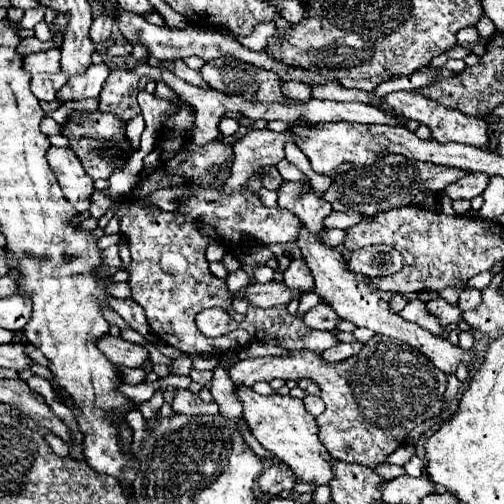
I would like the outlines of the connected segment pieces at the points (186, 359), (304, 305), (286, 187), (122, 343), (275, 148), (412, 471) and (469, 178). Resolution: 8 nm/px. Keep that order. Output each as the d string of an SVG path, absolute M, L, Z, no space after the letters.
M180 354L180 356L174 358L172 364L170 364L170 374L188 376L190 370L192 370L192 356L188 356L188 354Z
M308 292L308 294L304 294L302 298L300 298L300 306L298 306L298 314L302 316L306 310L310 310L312 306L316 306L318 302L322 302L322 298L320 296L316 296L314 292Z
M284 180L278 188L278 206L292 210L312 232L322 230L322 220L332 212L332 206L322 198L322 194L312 190L310 182Z
M104 334L96 342L96 348L102 350L112 364L128 366L128 368L140 368L144 364L144 360L148 358L146 348L132 344L132 342L126 342L122 336Z
M252 130L248 132L246 136L242 136L236 144L234 144L234 162L232 162L232 174L230 178L226 180L226 190L228 192L234 192L234 190L240 190L246 180L250 176L254 176L262 166L276 166L282 159L284 159L284 147L286 142L296 142L296 134L292 130L286 130L286 132L270 132L270 130Z
M414 456L410 462L406 462L404 468L406 468L406 474L410 474L410 476L424 476L426 474L426 466L418 456Z
M470 172L466 174L464 178L452 182L450 186L444 188L446 196L452 198L452 200L460 200L460 198L466 198L466 200L472 200L474 196L482 194L488 186L488 174L486 172Z

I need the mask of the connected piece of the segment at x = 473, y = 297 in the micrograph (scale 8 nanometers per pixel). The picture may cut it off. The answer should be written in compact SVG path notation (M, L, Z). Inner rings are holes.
M470 288L470 290L464 290L460 292L460 300L458 300L458 308L462 312L468 312L468 310L474 310L478 308L482 302L482 292L478 288Z

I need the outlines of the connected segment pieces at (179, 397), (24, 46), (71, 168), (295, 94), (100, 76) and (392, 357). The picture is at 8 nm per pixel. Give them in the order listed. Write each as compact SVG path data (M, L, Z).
M176 390L174 402L172 402L174 412L178 414L186 414L186 416L214 416L218 412L218 404L208 404L202 402L194 392L190 390Z
M32 36L32 38L24 38L24 40L22 40L22 44L18 46L18 54L28 56L28 54L32 54L32 52L44 52L44 50L50 50L52 46L54 46L52 40L42 42L42 40L38 40L36 36Z
M50 146L48 150L48 164L52 166L64 198L76 208L79 213L90 208L90 194L94 192L92 188L92 178L84 172L80 160L76 158L72 148L54 148Z
M282 82L282 84L280 84L280 90L282 90L286 96L294 98L294 100L308 102L308 100L312 98L310 86L306 86L306 84L302 84L302 82Z
M102 62L102 64L90 64L82 74L72 76L66 86L62 86L56 96L62 102L68 100L82 100L82 98L94 98L100 94L104 80L108 78L110 68Z
M374 334L358 354L342 362L330 364L312 350L292 350L284 356L264 356L240 360L232 366L234 384L252 386L258 380L298 380L310 378L320 386L320 398L326 410L316 418L318 438L330 456L344 462L374 466L384 462L396 448L404 446L408 434L440 412L446 392L446 374L436 370L432 362L416 348Z

